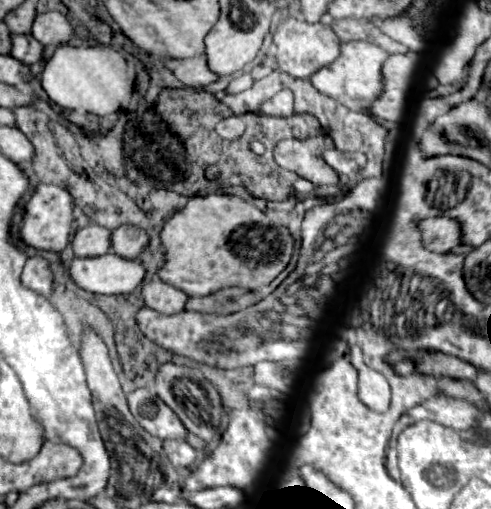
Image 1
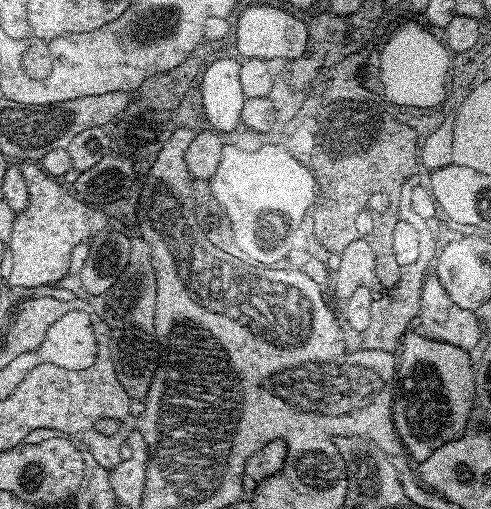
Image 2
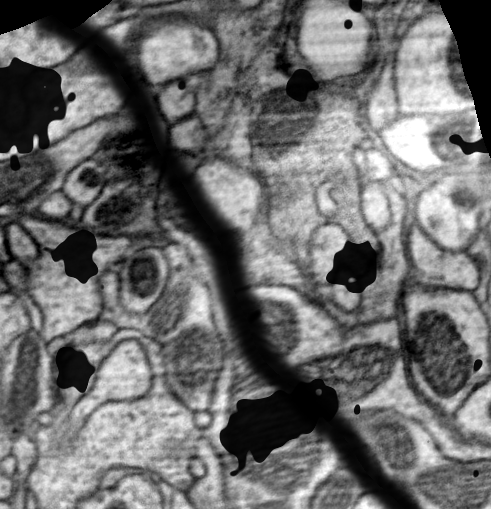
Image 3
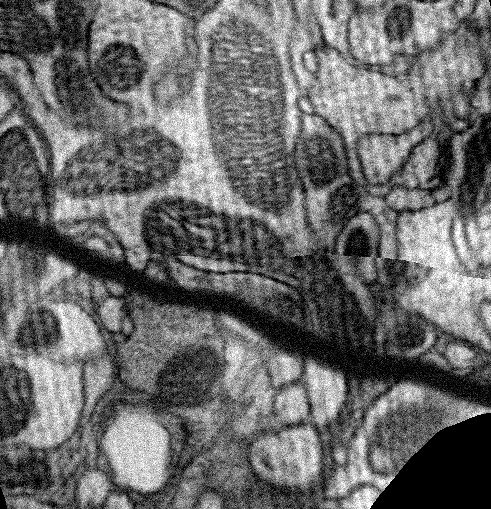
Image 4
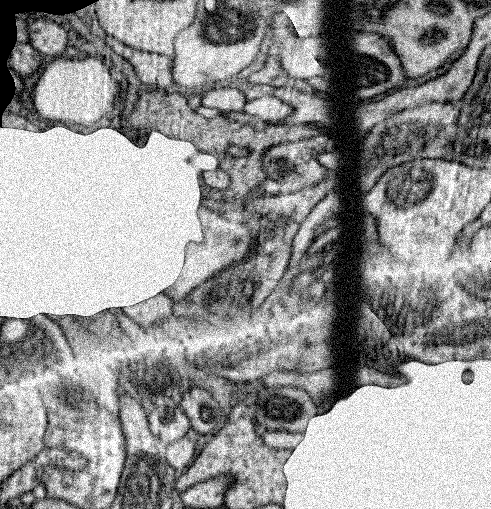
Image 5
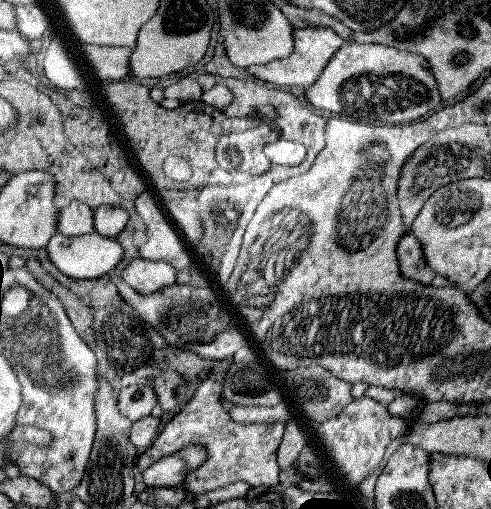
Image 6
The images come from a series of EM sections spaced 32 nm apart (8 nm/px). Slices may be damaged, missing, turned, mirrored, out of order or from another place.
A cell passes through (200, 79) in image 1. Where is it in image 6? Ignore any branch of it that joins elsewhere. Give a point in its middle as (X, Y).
(110, 64)

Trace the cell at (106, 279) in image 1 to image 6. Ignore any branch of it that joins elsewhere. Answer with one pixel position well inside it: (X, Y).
(88, 257)

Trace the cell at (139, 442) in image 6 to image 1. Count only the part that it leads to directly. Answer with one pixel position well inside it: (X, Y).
(180, 453)

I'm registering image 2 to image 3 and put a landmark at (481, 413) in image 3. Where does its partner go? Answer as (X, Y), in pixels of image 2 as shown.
(446, 467)

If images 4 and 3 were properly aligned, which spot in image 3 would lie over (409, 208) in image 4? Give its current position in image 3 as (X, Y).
(89, 325)

